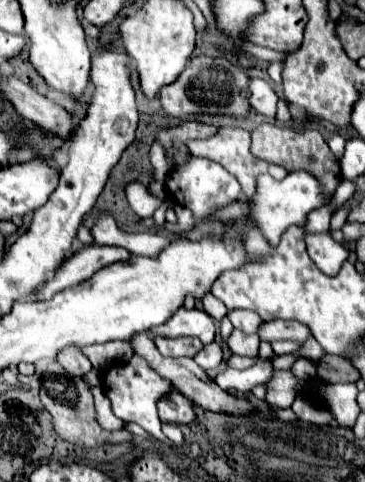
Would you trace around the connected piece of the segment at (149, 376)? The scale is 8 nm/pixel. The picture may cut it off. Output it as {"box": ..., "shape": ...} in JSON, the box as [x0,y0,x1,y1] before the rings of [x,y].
{"box":[101,355,171,443],"shape":[[[133,355],[133,359],[127,363],[127,365],[111,365],[103,371],[101,375],[101,381],[103,381],[103,389],[105,389],[105,395],[109,397],[111,401],[111,409],[113,413],[123,419],[123,421],[135,421],[139,423],[149,435],[153,437],[159,437],[161,441],[165,443],[171,443],[163,433],[161,433],[161,423],[159,423],[159,417],[157,417],[157,407],[155,403],[165,397],[169,391],[171,391],[171,383],[163,377],[159,377],[149,365],[147,361],[143,361],[141,357]]]}

